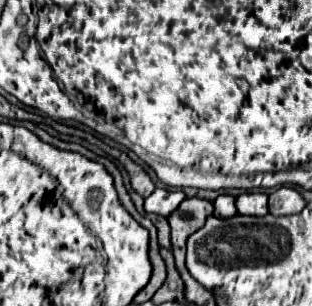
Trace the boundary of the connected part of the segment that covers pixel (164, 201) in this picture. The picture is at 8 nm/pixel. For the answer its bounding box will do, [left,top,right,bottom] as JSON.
[145,188,185,216]

